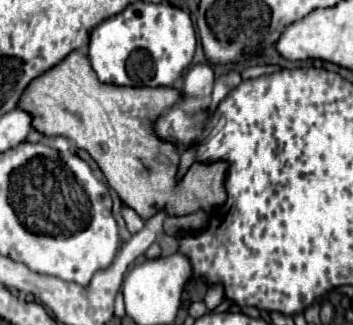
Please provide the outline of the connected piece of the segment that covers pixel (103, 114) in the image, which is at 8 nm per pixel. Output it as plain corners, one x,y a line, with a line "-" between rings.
75,49
71,51
63,61
59,61
55,67
45,71
43,75
35,77
25,91
21,93
17,107
21,111
27,111
31,115
31,127
45,137
67,137
75,141
79,149
85,149
103,175
107,177
109,185
119,193
121,201
125,201
129,207
133,207
143,219
151,217
151,207
163,209
167,207
169,215
187,215
195,213
197,209
211,211
213,207
225,203
225,163
219,161
217,165
201,165
193,163
193,167
187,171
181,183
175,181
177,175
177,163
179,163
179,151
175,145
169,145
165,141
157,141
153,133
153,121
167,109
179,103
179,91
169,89
169,87
115,87
115,85
105,85
99,83
89,57

